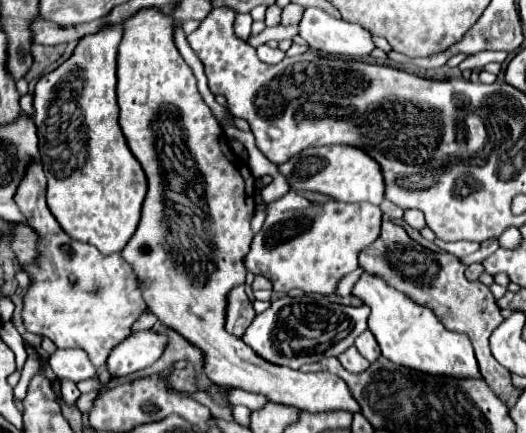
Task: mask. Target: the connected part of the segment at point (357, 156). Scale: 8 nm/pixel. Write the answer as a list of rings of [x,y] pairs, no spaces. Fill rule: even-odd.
[[[327,145],[311,147],[301,151],[297,157],[279,165],[279,171],[289,177],[289,185],[299,191],[319,191],[343,203],[361,203],[369,201],[381,205],[385,201],[385,181],[381,175],[379,163],[369,157],[369,153],[351,145]]]

